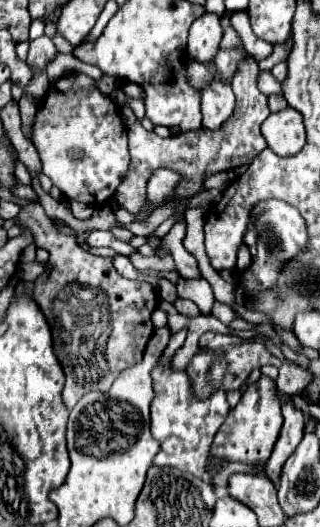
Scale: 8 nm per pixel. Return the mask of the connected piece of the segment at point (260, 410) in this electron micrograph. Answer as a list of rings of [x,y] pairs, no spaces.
[[[260,375],[258,381],[246,387],[238,405],[230,409],[218,435],[214,437],[210,453],[218,457],[242,461],[242,463],[266,463],[278,439],[278,431],[282,427],[280,405],[282,405],[282,397],[276,387],[276,381],[266,375]]]

